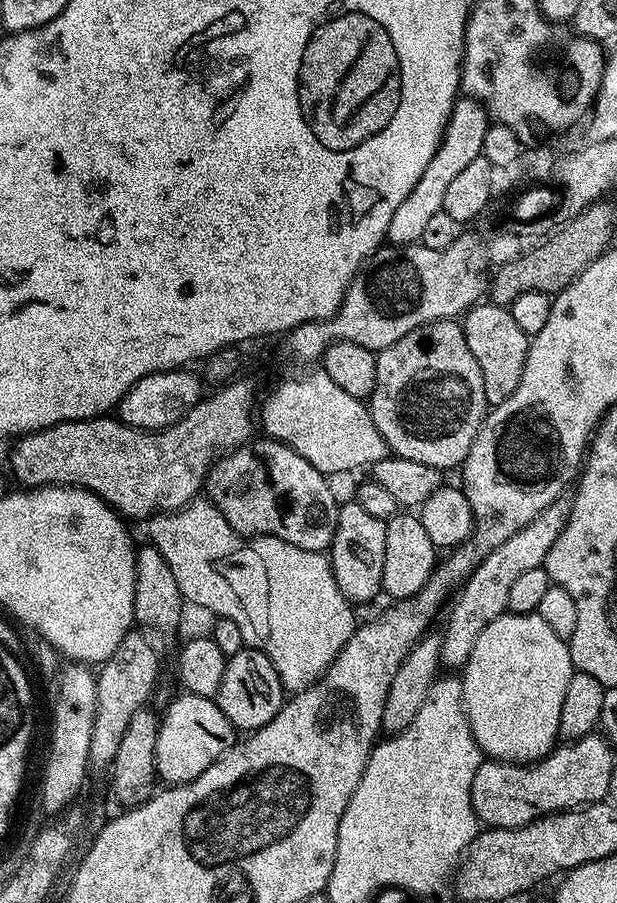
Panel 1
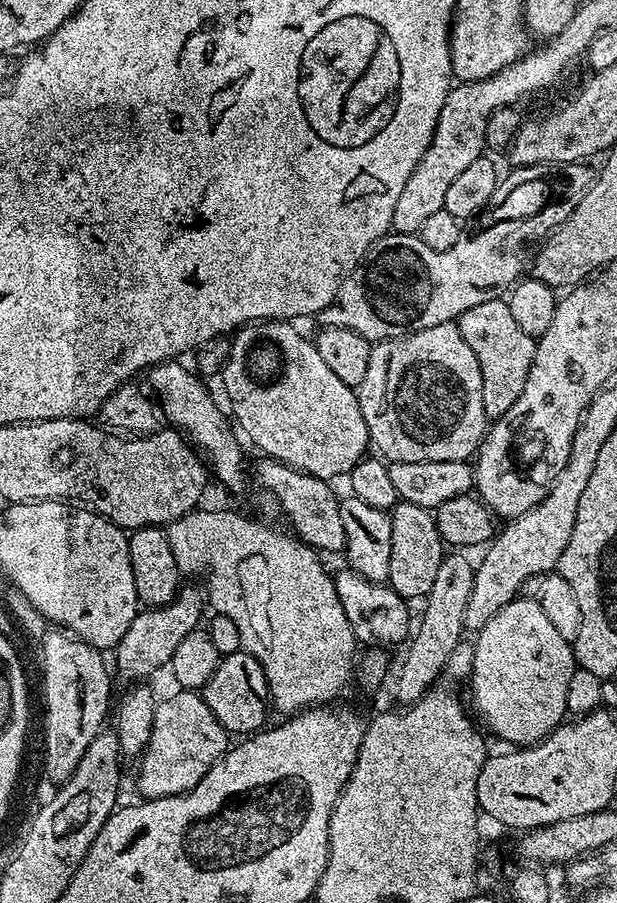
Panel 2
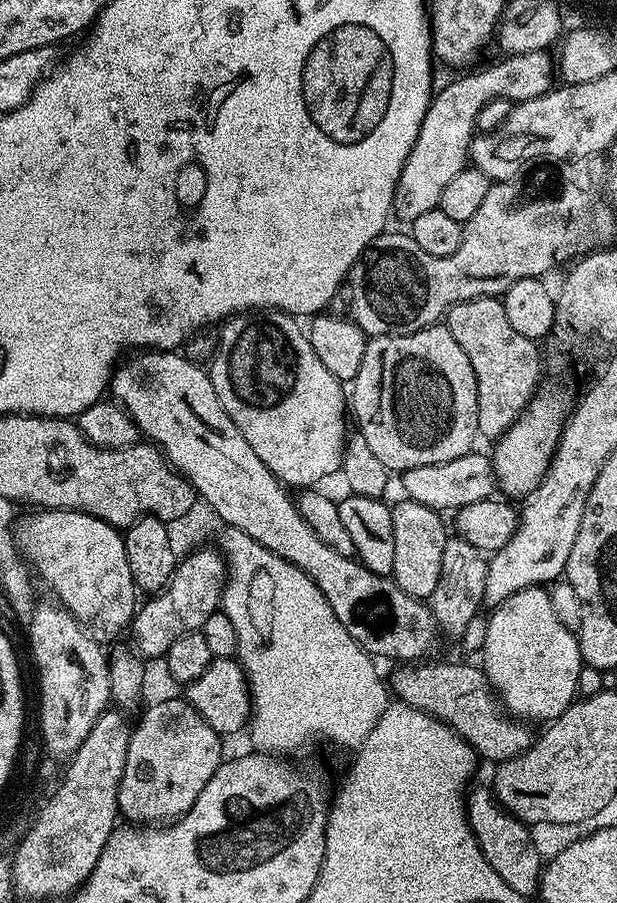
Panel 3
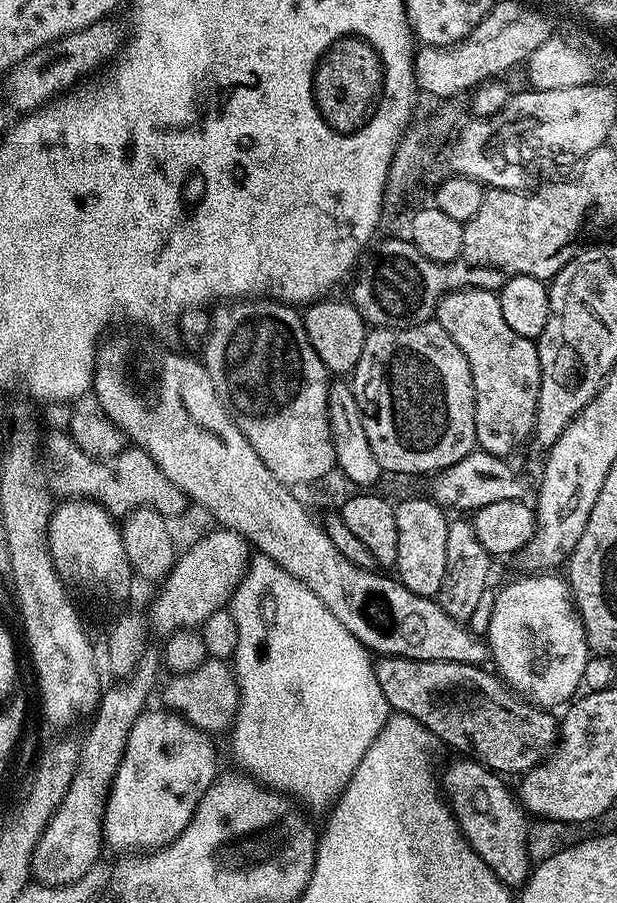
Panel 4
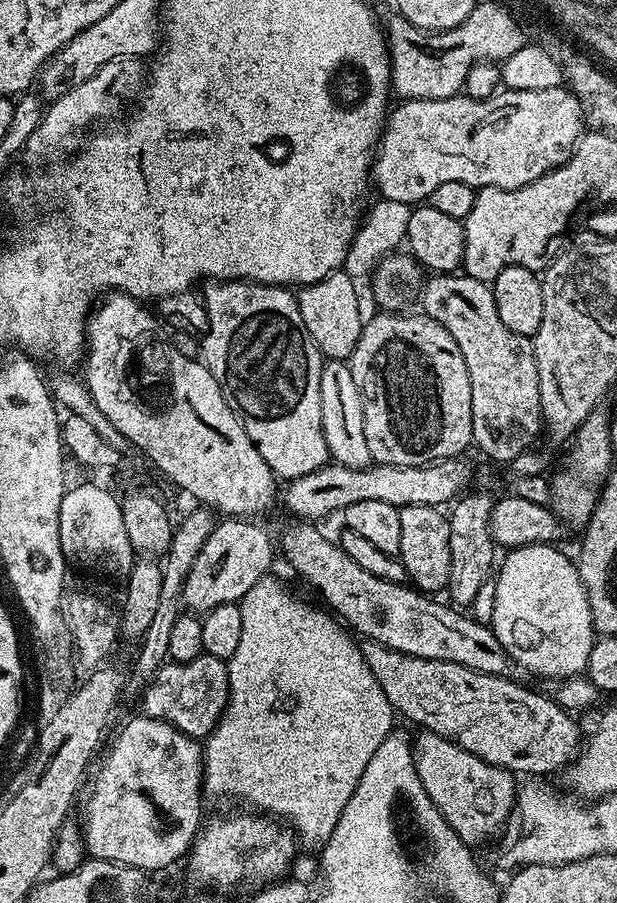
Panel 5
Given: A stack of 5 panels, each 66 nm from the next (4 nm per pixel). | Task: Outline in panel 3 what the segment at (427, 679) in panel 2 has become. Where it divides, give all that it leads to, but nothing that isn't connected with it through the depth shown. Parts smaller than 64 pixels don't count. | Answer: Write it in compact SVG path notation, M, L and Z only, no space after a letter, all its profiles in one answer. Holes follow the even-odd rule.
M450 536L446 546L442 550L442 571L438 576L438 585L434 588L434 594L429 596L429 607L432 609L432 617L436 620L437 629L444 635L448 634L452 640L458 640L465 633L467 623L479 615L484 604L485 596L485 570L487 559L483 553L464 539L457 536Z

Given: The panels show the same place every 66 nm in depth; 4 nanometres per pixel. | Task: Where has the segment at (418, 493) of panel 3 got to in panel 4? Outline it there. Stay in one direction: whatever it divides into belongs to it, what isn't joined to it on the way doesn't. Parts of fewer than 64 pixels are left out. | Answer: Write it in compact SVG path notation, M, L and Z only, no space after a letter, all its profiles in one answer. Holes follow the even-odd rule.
M473 450L469 456L454 462L449 468L443 468L435 473L436 485L430 492L431 499L435 500L441 508L485 508L494 502L503 500L524 500L531 497L534 492L534 480L515 472L508 465L509 461L502 456L495 456L489 452Z

